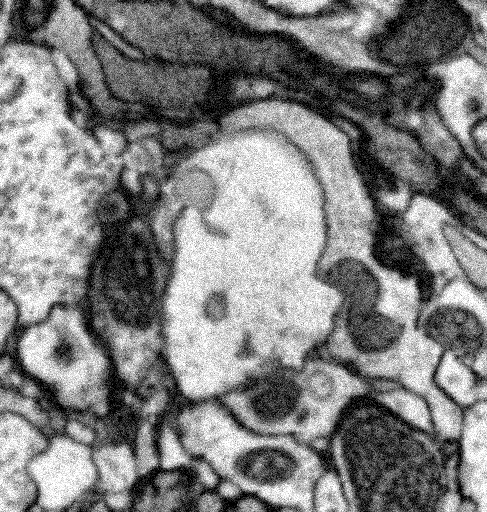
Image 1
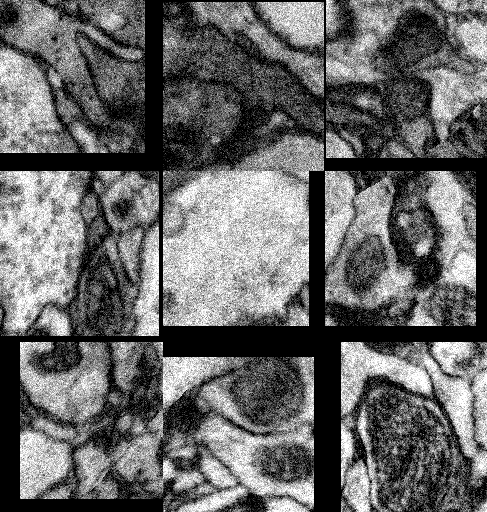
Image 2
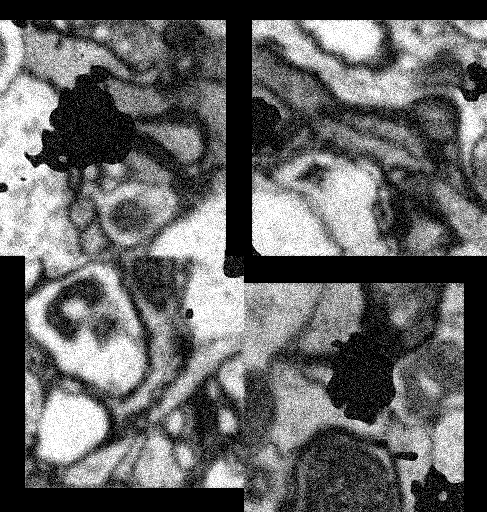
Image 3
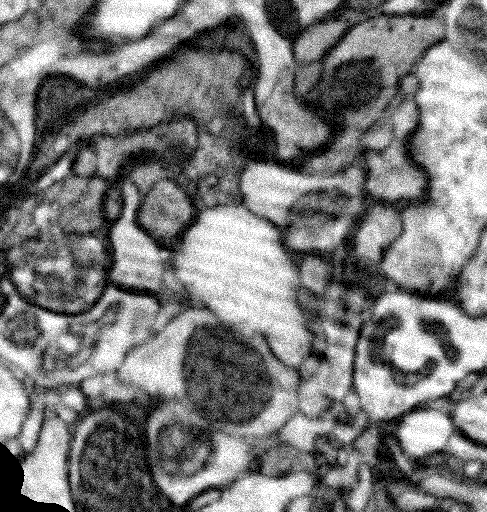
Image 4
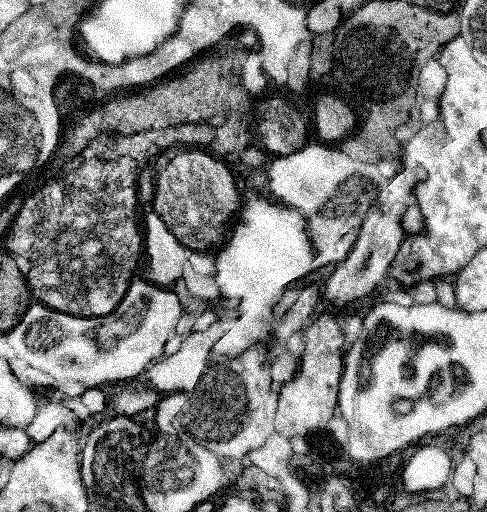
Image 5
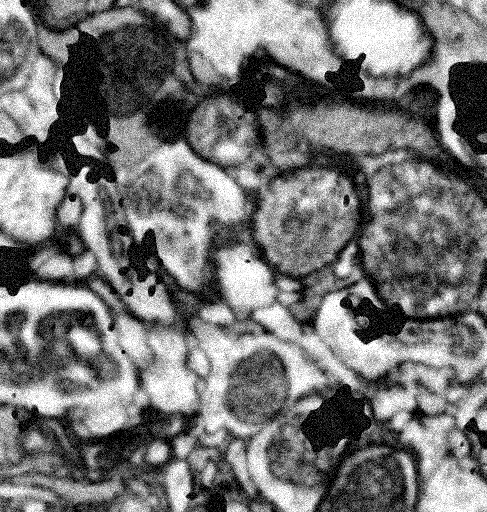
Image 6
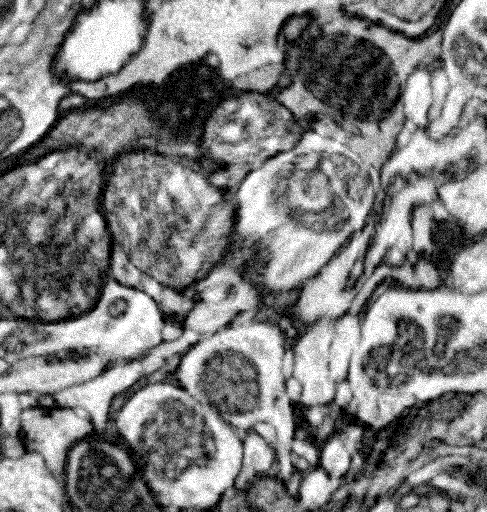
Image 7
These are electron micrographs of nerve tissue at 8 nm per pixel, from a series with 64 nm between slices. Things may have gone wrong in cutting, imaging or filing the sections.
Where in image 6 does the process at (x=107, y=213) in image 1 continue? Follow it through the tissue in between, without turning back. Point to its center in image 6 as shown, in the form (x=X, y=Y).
(x=71, y=210)

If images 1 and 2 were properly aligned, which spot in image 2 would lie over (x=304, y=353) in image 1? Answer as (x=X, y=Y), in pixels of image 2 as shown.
(x=289, y=304)

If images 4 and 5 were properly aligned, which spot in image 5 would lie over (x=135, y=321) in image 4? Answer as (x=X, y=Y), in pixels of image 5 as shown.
(x=153, y=333)

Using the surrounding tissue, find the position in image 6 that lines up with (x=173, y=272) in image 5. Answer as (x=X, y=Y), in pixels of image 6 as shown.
(x=331, y=282)

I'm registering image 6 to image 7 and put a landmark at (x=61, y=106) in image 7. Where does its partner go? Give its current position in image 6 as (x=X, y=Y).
(x=427, y=108)

